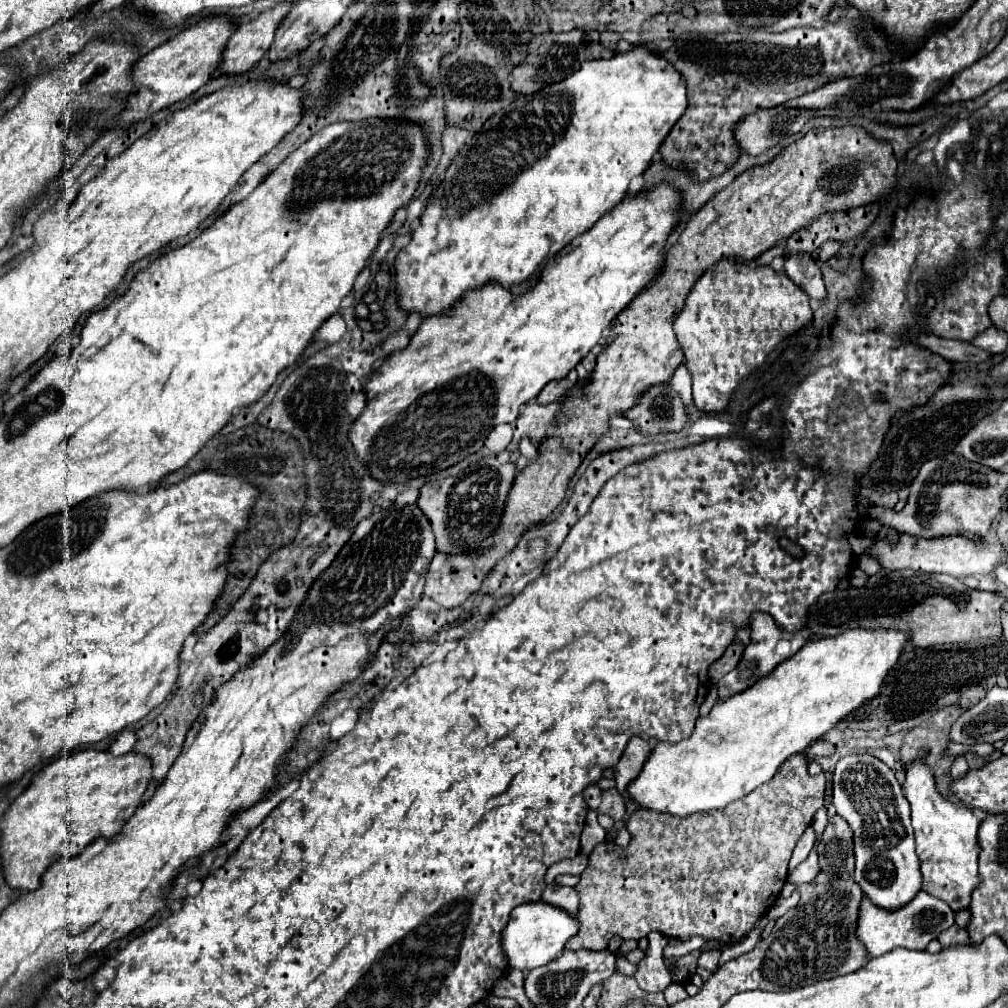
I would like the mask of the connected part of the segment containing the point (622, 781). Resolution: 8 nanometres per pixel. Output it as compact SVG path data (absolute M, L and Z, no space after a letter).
M631 739L631 743L627 745L627 751L623 753L621 761L615 767L615 781L617 781L617 789L627 795L627 787L637 779L637 775L641 773L641 767L645 765L647 757L649 757L651 749L649 743L643 739Z

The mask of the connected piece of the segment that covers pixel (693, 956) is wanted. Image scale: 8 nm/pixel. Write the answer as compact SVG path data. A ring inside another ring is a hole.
M693 951L693 953L689 953L689 955L685 955L685 957L677 959L677 961L673 961L677 965L677 975L673 977L673 981L687 983L691 979L691 975L695 973L695 969L697 969L699 955L701 955L701 951Z

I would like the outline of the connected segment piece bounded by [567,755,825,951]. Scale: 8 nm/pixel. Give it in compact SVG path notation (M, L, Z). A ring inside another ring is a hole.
M795 755L795 759L787 759L787 763L783 763L783 767L779 767L779 771L773 775L771 781L767 781L765 785L759 785L755 791L751 791L749 795L745 795L743 799L737 799L733 803L729 803L727 807L719 809L719 811L701 811L701 813L693 813L687 817L675 817L671 813L659 813L659 811L649 811L649 809L637 809L629 821L627 821L627 829L633 835L633 841L629 847L619 847L619 845L607 845L601 843L593 849L593 853L589 855L591 863L587 867L587 871L583 871L581 881L575 885L577 893L579 893L579 921L581 921L581 929L579 935L575 935L575 939L571 939L571 943L567 945L567 949L607 949L607 941L615 935L619 935L623 941L627 939L635 939L639 941L641 937L649 935L651 931L659 931L671 939L681 939L687 941L695 935L701 935L709 941L719 941L723 945L735 945L741 939L745 939L753 929L755 923L773 907L773 903L779 899L779 893L787 881L787 873L789 873L789 859L793 853L795 843L799 841L799 837L803 835L803 831L807 829L807 825L811 825L813 821L813 813L823 807L825 803L825 775L817 775L811 777L807 773L807 757L805 755Z

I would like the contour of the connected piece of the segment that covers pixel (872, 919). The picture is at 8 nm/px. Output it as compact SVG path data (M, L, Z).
M923 891L917 893L917 897L907 903L907 907L901 907L899 911L881 911L875 907L867 897L861 903L859 911L859 939L865 943L869 957L881 957L889 953L893 947L905 947L905 949L925 949L929 941L937 939L939 933L949 929L953 925L955 913L947 903L941 899L935 899Z

